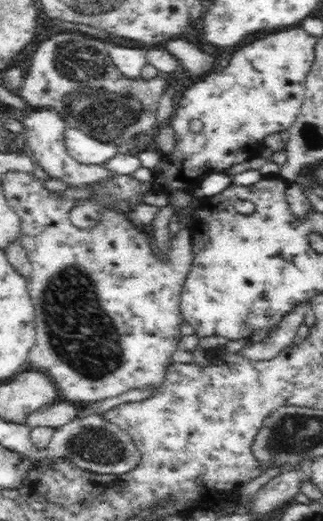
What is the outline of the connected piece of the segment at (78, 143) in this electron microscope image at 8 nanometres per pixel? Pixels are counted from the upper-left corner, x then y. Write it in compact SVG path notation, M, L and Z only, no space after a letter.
M66 128L64 145L72 159L85 166L100 166L115 157L120 149L89 137L77 128Z

